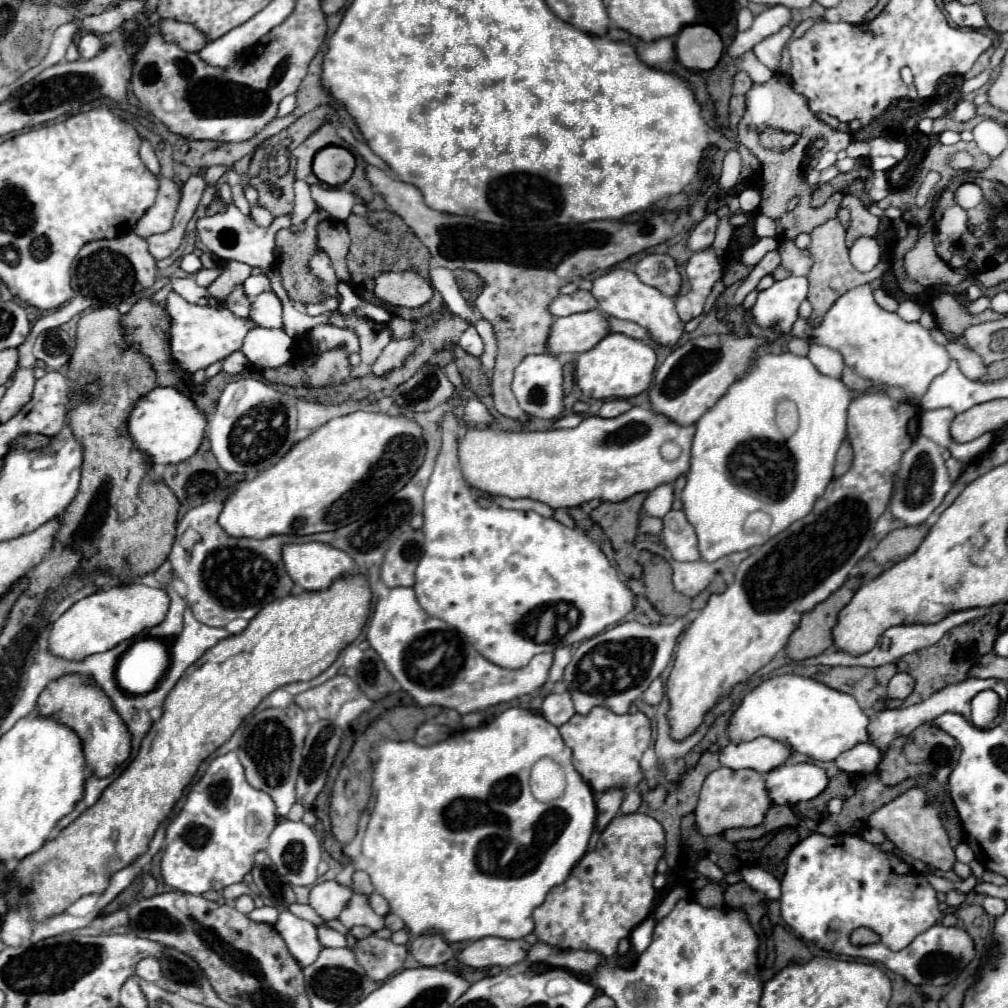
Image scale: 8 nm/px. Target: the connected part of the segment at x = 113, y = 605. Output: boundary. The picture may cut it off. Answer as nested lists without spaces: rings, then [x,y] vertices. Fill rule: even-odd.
[[[120,584],[120,586],[114,586],[114,588],[102,588],[82,600],[78,600],[76,604],[72,604],[56,622],[54,622],[54,628],[50,632],[50,652],[56,654],[56,656],[62,656],[62,658],[68,658],[68,660],[82,660],[90,654],[96,654],[96,652],[106,652],[110,648],[114,648],[116,644],[124,642],[124,640],[130,640],[134,638],[136,634],[140,634],[142,630],[146,628],[152,628],[156,624],[160,624],[166,614],[168,614],[168,608],[170,608],[170,598],[168,598],[168,592],[160,586],[152,588],[152,586],[146,586],[146,584]]]

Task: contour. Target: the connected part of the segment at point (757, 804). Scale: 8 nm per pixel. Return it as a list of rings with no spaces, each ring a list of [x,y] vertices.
[[[718,768],[714,770],[698,798],[696,806],[696,820],[700,834],[722,834],[728,828],[746,828],[746,826],[758,826],[764,820],[764,814],[770,806],[770,798],[764,788],[764,774],[756,770],[730,770],[730,768]]]

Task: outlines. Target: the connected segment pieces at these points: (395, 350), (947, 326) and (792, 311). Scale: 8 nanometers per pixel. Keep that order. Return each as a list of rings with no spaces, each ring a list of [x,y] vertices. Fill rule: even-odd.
[[[410,336],[406,340],[392,340],[384,348],[384,352],[380,354],[380,358],[372,364],[372,374],[382,376],[384,372],[400,366],[412,354],[412,350],[414,350],[416,344],[418,344],[418,338],[414,338],[414,336]]]
[[[938,294],[932,300],[932,310],[936,316],[938,328],[944,334],[952,334],[952,336],[960,336],[966,326],[1002,318],[994,310],[984,310],[982,314],[968,314],[968,310],[952,294]]]
[[[788,276],[786,280],[774,282],[768,290],[758,294],[752,308],[754,322],[762,328],[780,326],[790,330],[792,322],[798,318],[798,306],[808,294],[808,280],[798,276]]]

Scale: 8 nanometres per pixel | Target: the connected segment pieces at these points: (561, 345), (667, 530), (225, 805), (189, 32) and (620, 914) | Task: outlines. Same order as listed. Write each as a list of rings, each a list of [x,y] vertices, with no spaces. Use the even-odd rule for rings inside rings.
[[[600,310],[556,318],[548,340],[550,350],[554,354],[580,354],[592,350],[610,334],[610,330],[606,330],[606,318],[608,316]]]
[[[670,510],[664,516],[662,540],[664,540],[666,548],[670,550],[672,558],[678,562],[688,562],[688,560],[700,558],[694,528],[690,526],[690,522],[686,520],[682,510]]]
[[[228,752],[224,756],[218,756],[210,762],[208,770],[200,778],[198,784],[192,786],[186,804],[182,812],[170,822],[166,830],[168,848],[162,856],[162,878],[168,886],[188,892],[188,894],[202,894],[208,890],[220,892],[222,888],[242,882],[242,878],[252,870],[254,866],[254,854],[266,848],[268,836],[272,834],[276,826],[276,814],[274,814],[274,802],[266,792],[254,790],[246,778],[244,768],[236,756],[236,752]]]
[[[160,20],[158,26],[160,26],[160,34],[166,40],[180,44],[188,52],[198,52],[198,50],[202,50],[202,46],[206,46],[210,42],[210,38],[206,38],[206,34],[202,34],[202,30],[198,30],[196,26],[190,26],[190,24],[182,24],[182,22],[174,22],[174,20]]]
[[[640,812],[614,816],[602,830],[596,848],[586,852],[568,880],[554,886],[544,904],[534,910],[536,938],[554,948],[588,950],[614,958],[618,942],[652,912],[656,894],[652,878],[662,852],[664,830],[654,818]]]

